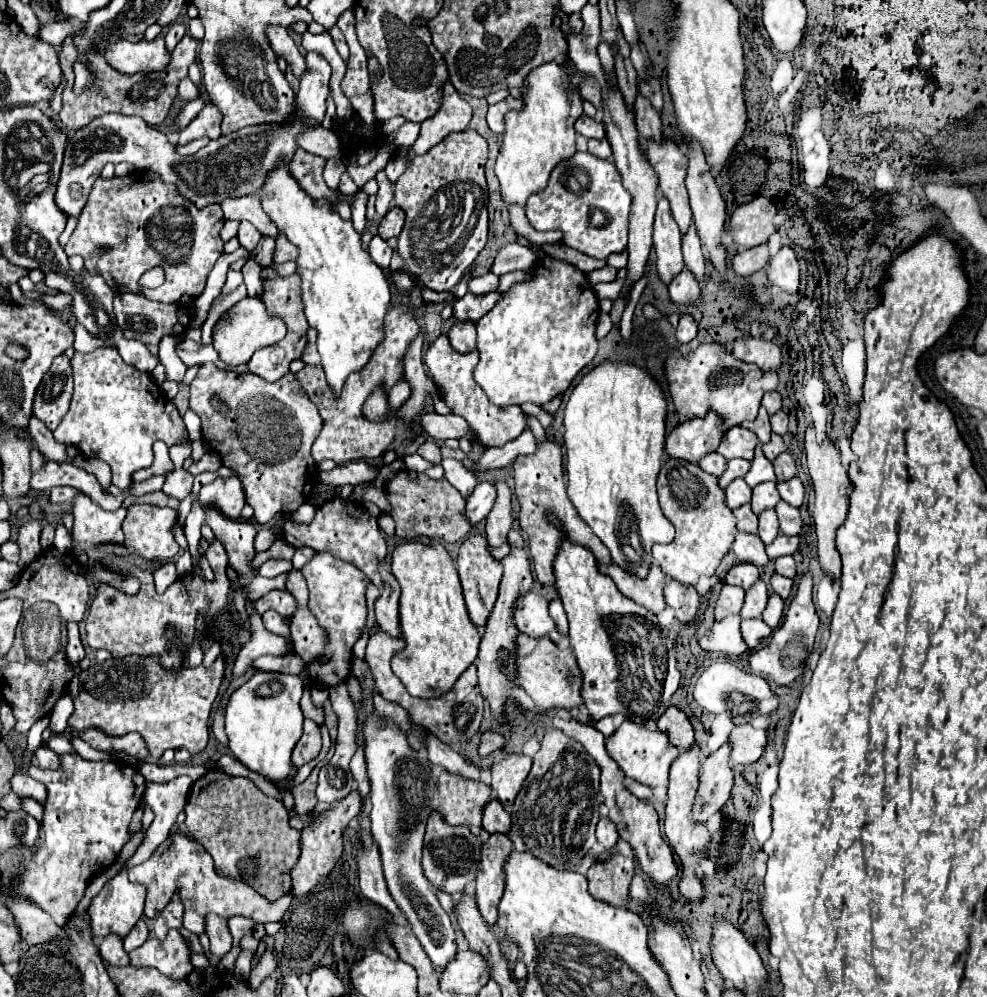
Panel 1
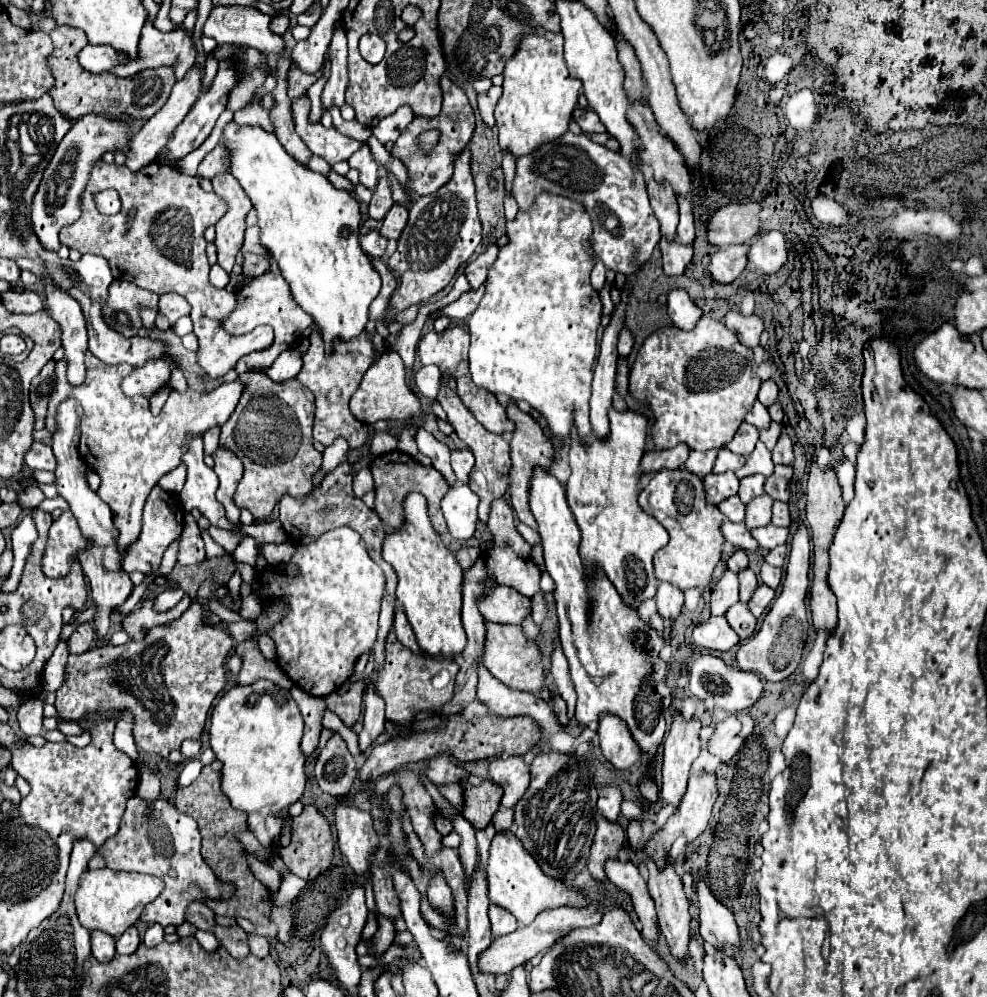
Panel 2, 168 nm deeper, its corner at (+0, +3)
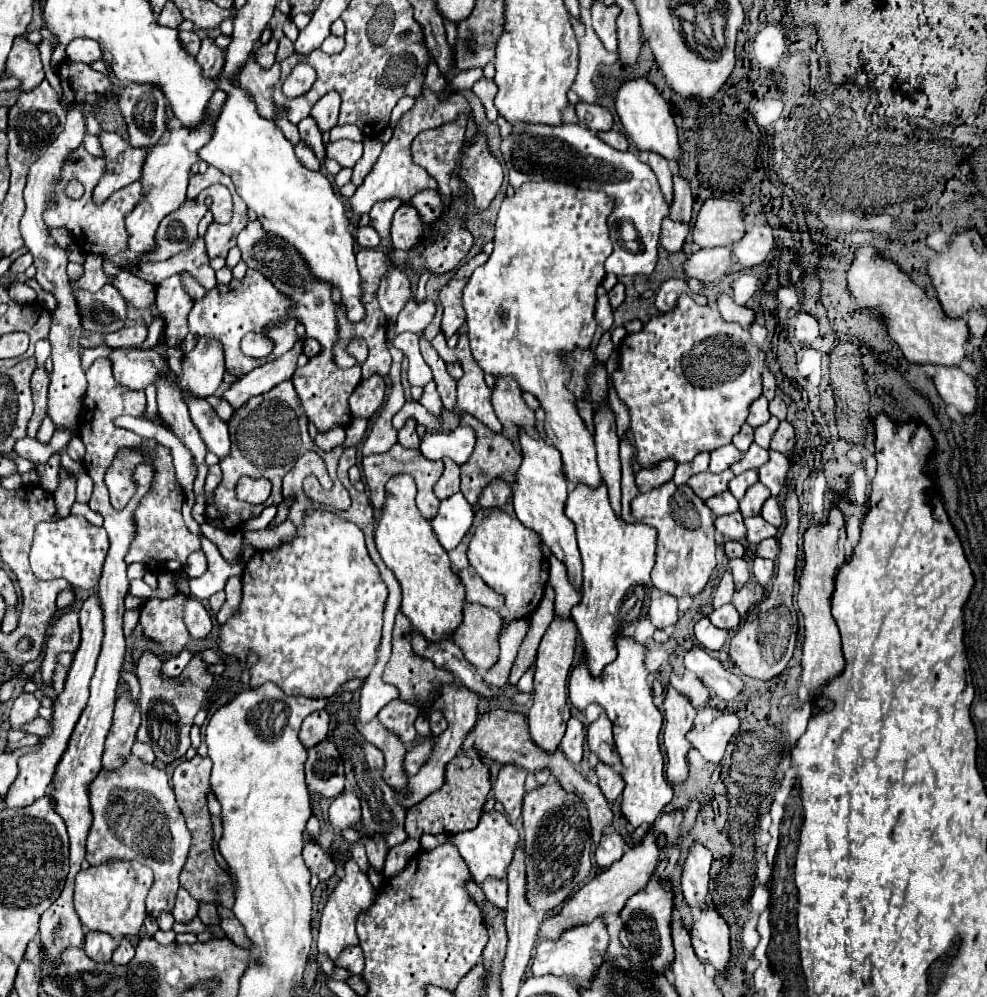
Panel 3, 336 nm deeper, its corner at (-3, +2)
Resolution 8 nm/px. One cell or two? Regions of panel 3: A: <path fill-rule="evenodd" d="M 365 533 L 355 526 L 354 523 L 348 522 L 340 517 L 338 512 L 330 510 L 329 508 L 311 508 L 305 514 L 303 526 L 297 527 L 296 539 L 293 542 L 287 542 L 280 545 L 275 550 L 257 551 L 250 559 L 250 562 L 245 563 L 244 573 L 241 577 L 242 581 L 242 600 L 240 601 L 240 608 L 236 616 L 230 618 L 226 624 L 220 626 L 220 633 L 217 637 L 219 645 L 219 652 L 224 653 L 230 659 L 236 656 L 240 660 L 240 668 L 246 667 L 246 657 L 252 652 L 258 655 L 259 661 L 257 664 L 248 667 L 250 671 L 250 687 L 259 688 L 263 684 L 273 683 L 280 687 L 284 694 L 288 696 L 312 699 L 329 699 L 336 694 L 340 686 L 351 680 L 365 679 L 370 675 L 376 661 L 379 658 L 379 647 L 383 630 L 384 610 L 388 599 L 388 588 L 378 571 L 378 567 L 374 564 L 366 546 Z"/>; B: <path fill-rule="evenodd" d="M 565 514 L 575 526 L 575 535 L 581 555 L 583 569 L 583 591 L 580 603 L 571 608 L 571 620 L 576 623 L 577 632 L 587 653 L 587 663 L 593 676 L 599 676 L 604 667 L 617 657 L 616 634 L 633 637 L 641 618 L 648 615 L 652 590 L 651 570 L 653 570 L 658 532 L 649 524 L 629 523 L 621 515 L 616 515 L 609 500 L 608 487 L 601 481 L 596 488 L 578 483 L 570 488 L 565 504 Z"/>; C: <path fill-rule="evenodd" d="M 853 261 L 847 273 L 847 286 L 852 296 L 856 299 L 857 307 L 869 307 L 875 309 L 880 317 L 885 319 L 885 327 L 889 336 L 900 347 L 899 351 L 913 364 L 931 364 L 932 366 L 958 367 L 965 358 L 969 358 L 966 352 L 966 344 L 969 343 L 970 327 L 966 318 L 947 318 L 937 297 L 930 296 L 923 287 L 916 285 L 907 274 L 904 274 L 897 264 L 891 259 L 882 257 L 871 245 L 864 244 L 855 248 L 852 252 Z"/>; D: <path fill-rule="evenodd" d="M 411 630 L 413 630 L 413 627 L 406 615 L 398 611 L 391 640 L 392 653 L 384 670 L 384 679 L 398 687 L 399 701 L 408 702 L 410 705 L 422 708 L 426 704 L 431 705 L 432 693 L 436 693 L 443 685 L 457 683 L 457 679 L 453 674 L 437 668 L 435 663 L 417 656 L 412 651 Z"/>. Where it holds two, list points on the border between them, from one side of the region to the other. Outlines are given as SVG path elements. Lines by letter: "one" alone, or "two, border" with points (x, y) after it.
A: one
B: one
C: one
D: one

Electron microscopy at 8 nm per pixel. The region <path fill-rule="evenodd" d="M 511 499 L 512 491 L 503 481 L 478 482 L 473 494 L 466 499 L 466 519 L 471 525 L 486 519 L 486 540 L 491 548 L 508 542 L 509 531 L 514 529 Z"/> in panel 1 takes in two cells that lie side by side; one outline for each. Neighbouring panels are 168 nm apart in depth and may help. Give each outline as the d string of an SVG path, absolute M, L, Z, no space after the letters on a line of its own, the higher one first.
M478 482L473 494L466 499L465 515L470 524L481 523L488 516L497 498L495 483Z
M503 481L495 482L497 498L486 517L486 540L491 548L499 548L508 542L508 535L514 529L512 515L512 491Z

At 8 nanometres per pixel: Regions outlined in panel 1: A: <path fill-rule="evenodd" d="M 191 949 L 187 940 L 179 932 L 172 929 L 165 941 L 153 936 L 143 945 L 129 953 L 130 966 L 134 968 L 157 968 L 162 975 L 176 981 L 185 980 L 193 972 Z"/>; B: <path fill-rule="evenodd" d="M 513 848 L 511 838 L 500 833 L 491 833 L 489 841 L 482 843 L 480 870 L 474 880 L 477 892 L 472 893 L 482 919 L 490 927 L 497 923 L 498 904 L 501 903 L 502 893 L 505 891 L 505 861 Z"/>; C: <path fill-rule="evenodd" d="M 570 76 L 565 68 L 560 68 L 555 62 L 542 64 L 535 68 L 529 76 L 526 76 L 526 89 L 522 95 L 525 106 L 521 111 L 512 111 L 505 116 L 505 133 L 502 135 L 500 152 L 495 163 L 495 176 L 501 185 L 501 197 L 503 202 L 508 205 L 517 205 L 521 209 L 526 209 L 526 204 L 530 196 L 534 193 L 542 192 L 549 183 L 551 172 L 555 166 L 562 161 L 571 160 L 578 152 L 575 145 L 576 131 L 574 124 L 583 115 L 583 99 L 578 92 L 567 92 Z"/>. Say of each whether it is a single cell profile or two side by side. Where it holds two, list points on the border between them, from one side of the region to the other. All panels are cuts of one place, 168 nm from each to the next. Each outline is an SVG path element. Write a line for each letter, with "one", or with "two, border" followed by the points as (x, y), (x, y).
A: one
B: one
C: one

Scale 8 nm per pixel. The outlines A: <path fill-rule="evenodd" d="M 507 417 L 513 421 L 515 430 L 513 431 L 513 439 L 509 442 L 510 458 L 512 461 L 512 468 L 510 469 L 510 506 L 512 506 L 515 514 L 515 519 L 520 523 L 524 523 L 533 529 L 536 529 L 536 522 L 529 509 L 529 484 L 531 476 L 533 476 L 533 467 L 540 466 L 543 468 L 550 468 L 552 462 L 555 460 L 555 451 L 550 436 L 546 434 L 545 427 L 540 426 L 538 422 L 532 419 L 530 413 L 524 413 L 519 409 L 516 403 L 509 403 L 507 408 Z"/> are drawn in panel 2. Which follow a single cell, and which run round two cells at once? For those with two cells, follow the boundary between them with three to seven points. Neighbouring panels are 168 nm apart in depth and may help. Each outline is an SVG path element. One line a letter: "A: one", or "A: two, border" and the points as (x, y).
A: one

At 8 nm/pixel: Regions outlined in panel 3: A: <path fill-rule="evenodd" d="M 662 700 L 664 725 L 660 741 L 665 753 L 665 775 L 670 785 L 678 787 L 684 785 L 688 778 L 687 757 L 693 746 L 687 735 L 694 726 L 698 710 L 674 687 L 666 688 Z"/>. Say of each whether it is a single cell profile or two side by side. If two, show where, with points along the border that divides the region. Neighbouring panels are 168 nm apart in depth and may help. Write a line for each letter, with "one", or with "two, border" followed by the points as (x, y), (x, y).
A: one

